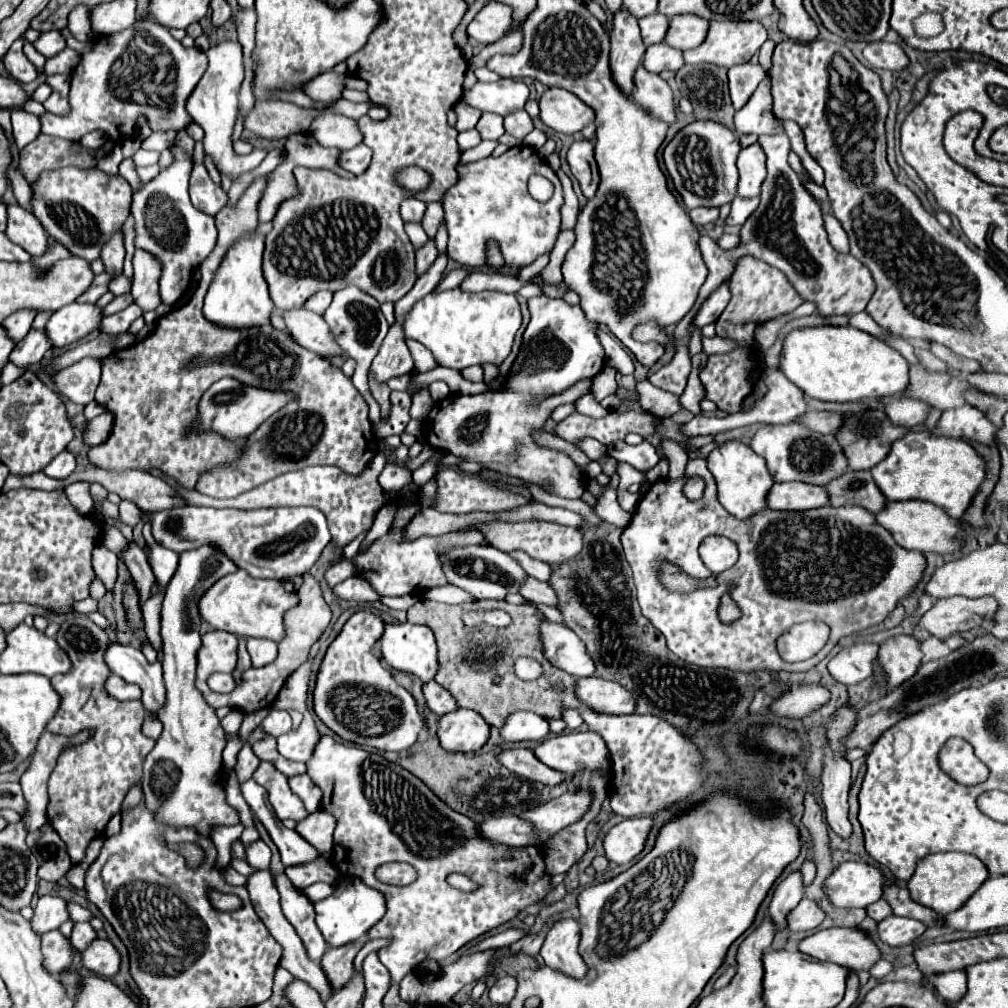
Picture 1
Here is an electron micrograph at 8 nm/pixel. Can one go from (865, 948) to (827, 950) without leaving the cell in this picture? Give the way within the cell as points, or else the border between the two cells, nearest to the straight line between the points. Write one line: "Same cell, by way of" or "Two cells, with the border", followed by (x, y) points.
Same cell, by way of (846, 947)

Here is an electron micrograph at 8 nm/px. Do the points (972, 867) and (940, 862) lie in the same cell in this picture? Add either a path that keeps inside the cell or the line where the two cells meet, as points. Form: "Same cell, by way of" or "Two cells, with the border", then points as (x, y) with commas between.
Same cell, by way of (956, 863)

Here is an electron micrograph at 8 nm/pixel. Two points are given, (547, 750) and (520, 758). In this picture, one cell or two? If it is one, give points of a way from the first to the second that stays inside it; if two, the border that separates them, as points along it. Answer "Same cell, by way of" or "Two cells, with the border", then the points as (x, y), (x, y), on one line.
Two cells, with the border (533, 751), (539, 761), (569, 777)

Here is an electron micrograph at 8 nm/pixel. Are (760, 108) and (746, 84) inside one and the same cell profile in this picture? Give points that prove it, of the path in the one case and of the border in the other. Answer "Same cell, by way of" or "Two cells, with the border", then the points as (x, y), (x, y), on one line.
Two cells, with the border (736, 110), (741, 109), (749, 101), (755, 89), (757, 89), (767, 75)

